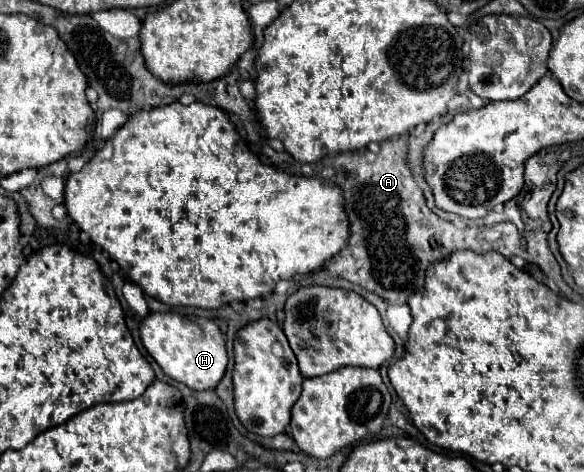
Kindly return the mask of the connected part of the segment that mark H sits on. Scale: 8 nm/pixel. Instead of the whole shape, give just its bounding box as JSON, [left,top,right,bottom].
[141,312,227,390]

